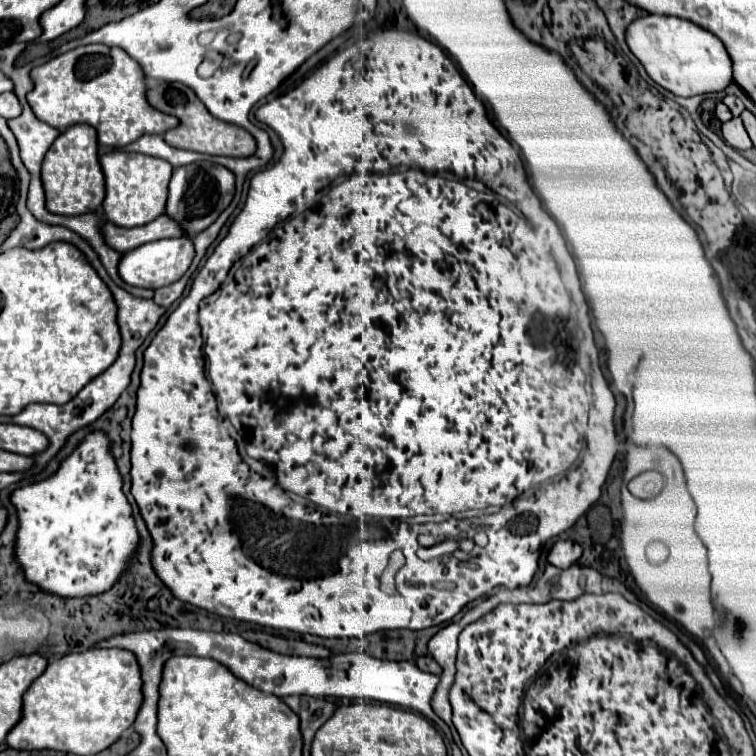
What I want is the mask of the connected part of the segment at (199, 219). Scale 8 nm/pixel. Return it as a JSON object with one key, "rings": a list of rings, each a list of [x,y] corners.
{"rings":[[[194,162],[182,168],[174,168],[166,214],[174,218],[186,230],[188,236],[196,236],[228,208],[232,198],[234,198],[234,174],[228,168],[212,162]]]}

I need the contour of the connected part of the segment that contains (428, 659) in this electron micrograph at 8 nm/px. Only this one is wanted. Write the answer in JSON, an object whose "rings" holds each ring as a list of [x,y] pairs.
{"rings":[[[422,656],[422,658],[416,660],[416,664],[418,664],[418,668],[424,670],[424,672],[432,672],[432,674],[440,674],[440,672],[442,672],[442,668],[438,666],[438,662],[436,662],[432,656]]]}

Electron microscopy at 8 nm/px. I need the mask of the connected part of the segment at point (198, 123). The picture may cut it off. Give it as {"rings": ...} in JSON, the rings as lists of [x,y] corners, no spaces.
{"rings":[[[160,84],[156,88],[148,90],[148,102],[158,108],[160,112],[172,114],[180,120],[180,126],[166,132],[164,140],[174,146],[174,148],[182,148],[182,150],[192,150],[192,152],[202,152],[202,154],[214,154],[214,156],[252,156],[256,152],[256,140],[254,136],[234,124],[222,122],[218,118],[214,118],[206,106],[198,100],[198,96],[184,84]]]}

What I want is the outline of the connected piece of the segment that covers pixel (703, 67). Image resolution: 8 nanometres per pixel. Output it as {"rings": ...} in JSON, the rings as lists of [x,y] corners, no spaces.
{"rings":[[[648,14],[636,18],[626,32],[626,42],[632,54],[642,62],[648,76],[670,90],[674,96],[696,96],[708,92],[722,92],[734,82],[732,60],[718,36],[700,28],[694,22],[676,16]]]}

